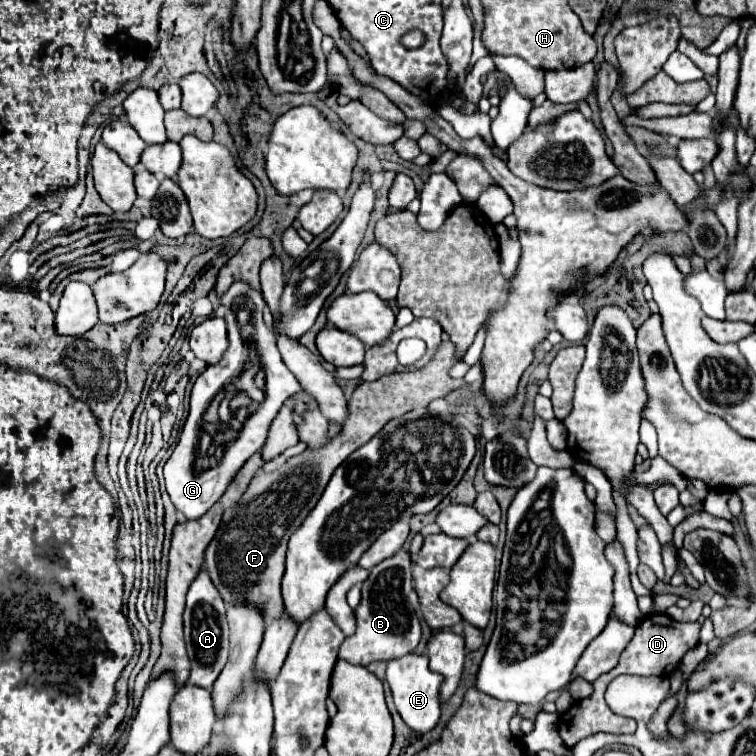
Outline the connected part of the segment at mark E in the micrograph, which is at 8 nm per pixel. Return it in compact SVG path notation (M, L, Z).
M413 652L387 662L387 684L391 686L395 708L401 714L401 718L405 720L405 724L417 732L433 730L433 726L437 726L439 714L441 714L441 708L439 708L441 676L431 672L427 664L429 664L429 660L425 654L413 654Z

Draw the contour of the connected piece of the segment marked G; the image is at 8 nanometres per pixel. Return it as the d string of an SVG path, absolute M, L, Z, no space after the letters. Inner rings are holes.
M233 282L231 288L221 296L221 302L223 302L223 306L227 310L225 320L227 320L227 330L229 330L229 348L225 350L223 358L217 364L207 366L207 370L203 374L199 374L199 378L195 380L193 392L191 392L191 410L189 410L189 416L187 416L187 424L183 426L181 440L179 440L177 448L173 450L171 458L165 464L165 486L167 486L167 494L169 494L171 502L173 502L173 506L185 516L185 520L199 520L225 494L225 490L235 480L235 476L241 470L241 466L255 452L259 452L261 446L265 444L267 430L269 430L275 414L283 406L283 402L301 390L299 380L295 378L295 374L281 360L281 354L279 354L277 344L275 344L275 334L263 324L261 312L263 312L265 300L263 300L261 292L249 288L249 284L245 284L245 282ZM237 296L245 296L245 302L243 304L237 304L235 302ZM241 310L245 310L247 316L249 316L249 320L253 322L253 334L249 338L243 338L241 336L241 328L239 328L239 320L237 320L237 316L239 316ZM247 342L261 342L261 364L263 364L265 374L271 374L271 386L267 386L265 400L261 402L261 406L257 408L257 412L247 418L247 422L243 424L241 432L237 434L237 438L233 442L229 442L225 446L223 454L221 456L203 454L205 450L199 450L201 418L203 418L205 410L209 408L211 400L215 398L215 394L219 392L219 384L229 384L229 382L233 382L233 378L242 373L247 360L249 360L249 348L245 346ZM205 374L207 374L207 382L205 382Z

